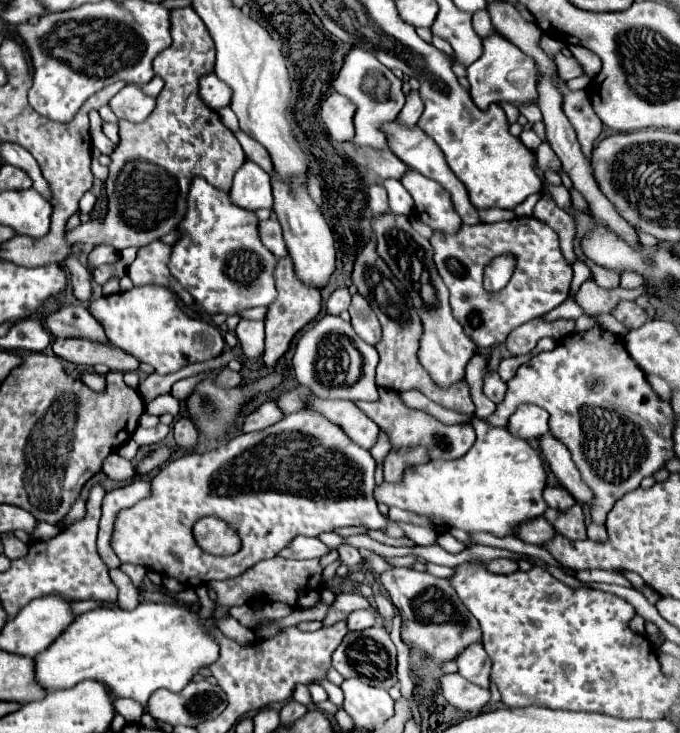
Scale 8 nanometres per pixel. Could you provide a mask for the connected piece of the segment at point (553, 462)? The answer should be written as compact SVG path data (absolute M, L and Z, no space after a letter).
M552 434L540 436L540 450L544 456L544 462L552 470L552 474L558 478L558 482L584 506L590 502L590 490L582 482L578 468L574 466L568 448Z

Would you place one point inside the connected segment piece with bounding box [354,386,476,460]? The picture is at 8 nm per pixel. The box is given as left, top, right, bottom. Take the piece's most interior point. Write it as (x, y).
(406, 427)

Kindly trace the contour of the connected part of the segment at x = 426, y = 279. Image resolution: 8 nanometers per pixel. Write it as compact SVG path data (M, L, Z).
M384 214L374 218L374 234L378 240L378 254L380 258L390 266L394 276L402 282L408 296L412 298L412 304L422 320L422 338L418 348L418 360L430 374L432 382L438 388L450 388L452 384L464 380L466 364L476 354L478 346L474 340L470 340L464 332L464 328L456 322L452 316L450 304L448 304L448 288L444 286L434 260L432 260L432 246L430 240L420 236L410 220L406 216L396 214Z

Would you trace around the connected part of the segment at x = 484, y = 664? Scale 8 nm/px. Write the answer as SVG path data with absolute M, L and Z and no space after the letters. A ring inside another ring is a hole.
M474 642L470 646L466 646L454 660L458 664L458 674L464 676L466 680L488 688L490 680L488 680L488 656L482 648L480 642Z

